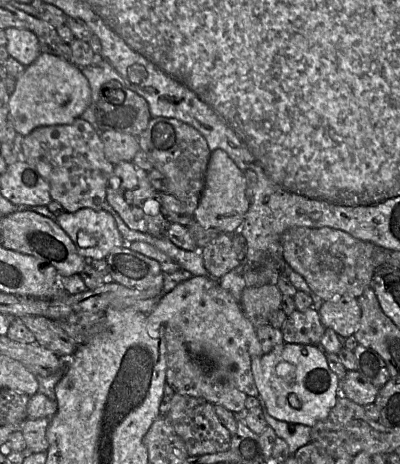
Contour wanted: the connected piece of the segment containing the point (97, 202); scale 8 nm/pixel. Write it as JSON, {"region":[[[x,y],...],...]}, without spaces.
{"region":[[[78,117],[71,124],[42,126],[24,136],[20,158],[32,166],[50,185],[52,200],[59,202],[66,212],[82,208],[102,209],[106,200],[108,180],[114,165],[104,154],[100,132]]]}

